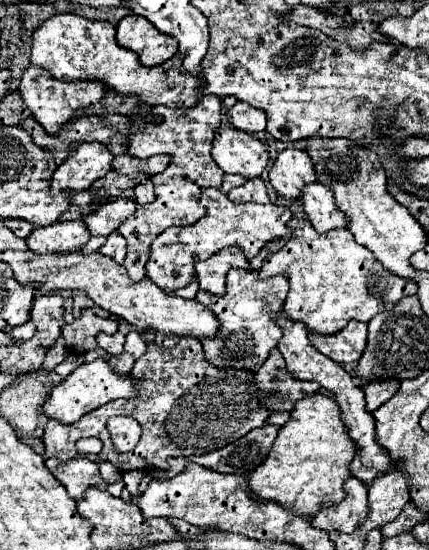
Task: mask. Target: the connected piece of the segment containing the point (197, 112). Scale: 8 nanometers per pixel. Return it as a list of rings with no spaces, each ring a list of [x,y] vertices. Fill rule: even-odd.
[[[215,95],[203,97],[201,107],[193,109],[169,109],[163,105],[153,107],[143,117],[129,119],[129,155],[137,159],[147,159],[155,153],[169,153],[169,167],[153,175],[155,183],[155,201],[149,205],[139,205],[135,213],[117,229],[119,235],[127,241],[127,255],[123,267],[127,269],[133,281],[141,281],[145,277],[145,263],[149,257],[151,241],[167,227],[185,227],[197,223],[205,215],[205,207],[199,203],[199,195],[207,187],[217,187],[217,179],[221,183],[223,171],[211,159],[211,143],[215,139],[215,129],[221,119],[221,99]],[[151,117],[159,117],[159,123],[151,123]]]

